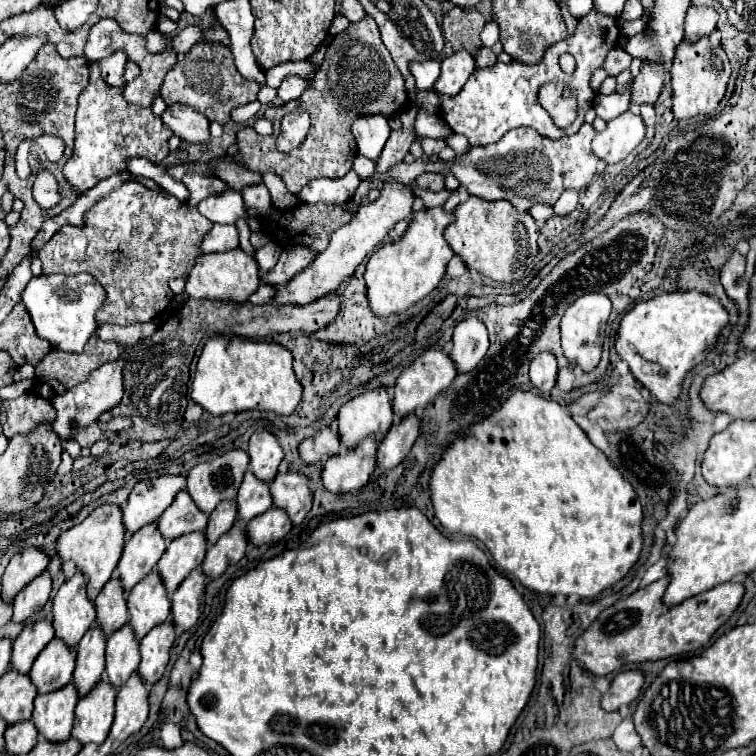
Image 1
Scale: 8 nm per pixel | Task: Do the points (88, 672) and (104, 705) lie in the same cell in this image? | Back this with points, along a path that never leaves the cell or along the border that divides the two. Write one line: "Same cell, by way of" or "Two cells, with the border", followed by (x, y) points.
Two cells, with the border (79, 697), (86, 696), (86, 694), (88, 694), (88, 692), (90, 692), (90, 690), (92, 690), (92, 688), (104, 676)

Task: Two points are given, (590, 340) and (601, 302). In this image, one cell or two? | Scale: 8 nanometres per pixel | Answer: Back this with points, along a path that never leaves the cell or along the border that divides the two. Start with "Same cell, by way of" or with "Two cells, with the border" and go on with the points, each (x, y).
Same cell, by way of (593, 321)

